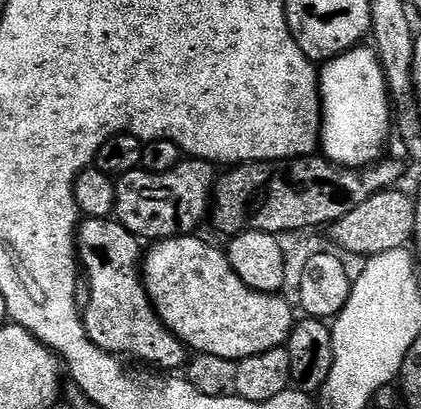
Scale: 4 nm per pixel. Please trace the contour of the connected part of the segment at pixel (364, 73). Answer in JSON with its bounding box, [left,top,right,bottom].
[320,45,394,169]

